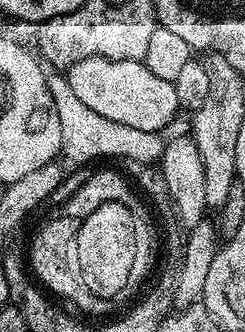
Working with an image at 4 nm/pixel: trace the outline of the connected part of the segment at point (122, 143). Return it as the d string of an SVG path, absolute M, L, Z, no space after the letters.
M60 72L50 73L45 75L46 87L52 95L57 115L60 117L64 158L67 157L70 161L78 164L84 164L98 158L114 157L118 157L118 160L139 160L150 165L155 165L161 161L166 143L161 133L137 130L126 124L104 118L81 102L76 92L71 88L67 75Z

